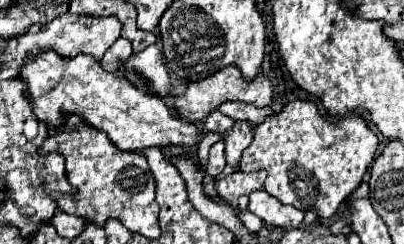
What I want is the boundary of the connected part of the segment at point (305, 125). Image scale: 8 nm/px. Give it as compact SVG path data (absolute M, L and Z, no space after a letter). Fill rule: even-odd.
M295 100L277 116L265 118L263 124L253 128L253 134L253 142L241 158L241 170L267 170L265 190L271 196L303 212L315 210L319 220L331 218L341 202L357 190L379 146L379 138L361 116L351 114L341 122L329 120L313 102L305 100Z

